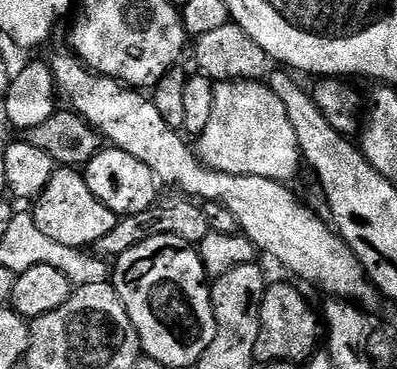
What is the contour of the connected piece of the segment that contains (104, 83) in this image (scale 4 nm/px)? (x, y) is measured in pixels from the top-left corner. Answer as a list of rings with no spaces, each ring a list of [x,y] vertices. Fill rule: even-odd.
[[[66,53],[57,55],[51,59],[53,68],[53,81],[57,85],[60,98],[65,99],[70,108],[101,134],[102,140],[108,141],[112,146],[123,149],[123,153],[131,153],[131,157],[139,157],[151,173],[165,186],[178,187],[182,196],[202,204],[218,203],[223,209],[231,209],[235,213],[235,221],[241,226],[240,234],[246,235],[257,246],[258,252],[270,255],[277,263],[282,263],[293,275],[298,275],[305,283],[313,287],[322,287],[326,296],[336,297],[346,301],[352,301],[362,308],[370,309],[379,300],[379,292],[369,281],[369,276],[361,267],[361,263],[355,257],[355,253],[342,241],[341,236],[324,218],[320,219],[309,207],[304,207],[297,200],[295,192],[284,182],[268,179],[267,177],[247,177],[246,175],[232,175],[231,173],[219,173],[215,169],[206,167],[197,158],[194,148],[184,143],[186,140],[172,127],[159,117],[159,109],[155,109],[152,98],[140,90],[128,85],[122,85],[115,79],[109,79],[106,75],[94,75],[76,55]]]

